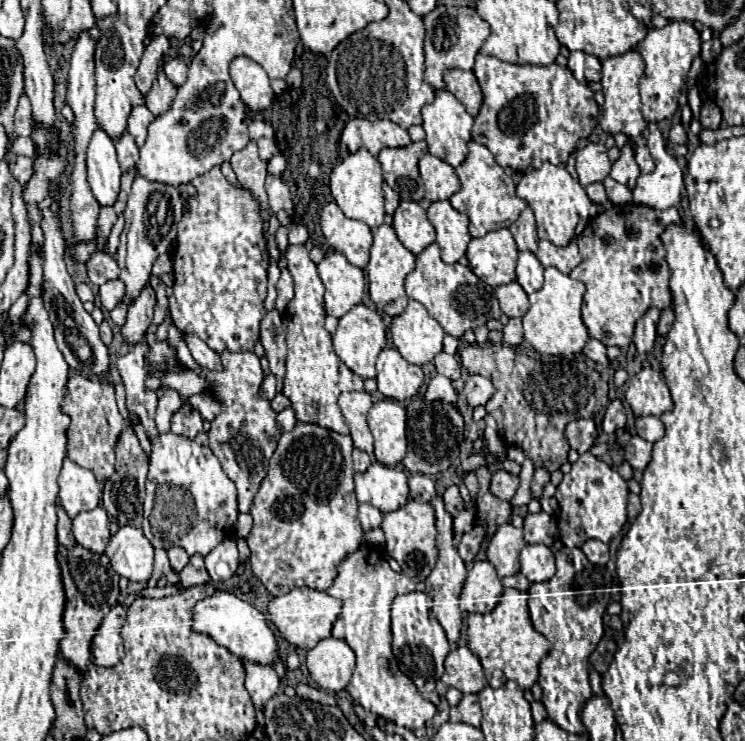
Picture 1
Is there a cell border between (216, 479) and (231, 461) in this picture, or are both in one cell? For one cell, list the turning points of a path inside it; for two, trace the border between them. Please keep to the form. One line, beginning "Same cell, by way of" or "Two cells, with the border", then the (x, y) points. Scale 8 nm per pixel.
Two cells, with the border (209, 445), (216, 458), (220, 461), (226, 476), (233, 480), (236, 485), (239, 513)

